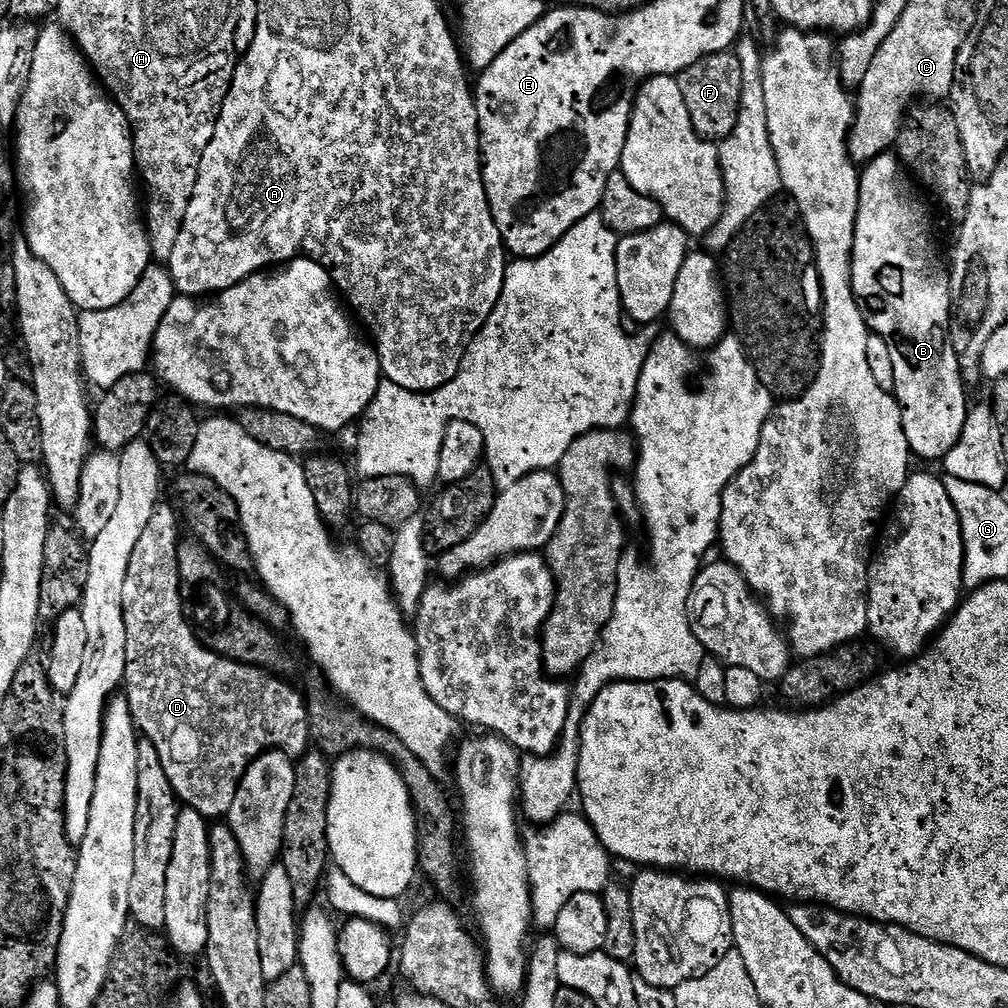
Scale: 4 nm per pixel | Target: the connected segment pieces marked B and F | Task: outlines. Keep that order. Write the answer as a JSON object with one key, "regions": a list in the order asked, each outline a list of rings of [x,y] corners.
{"regions":[[[[885,154],[874,158],[869,164],[863,165],[860,172],[860,193],[858,194],[858,218],[856,219],[856,233],[854,234],[854,246],[852,247],[852,289],[856,295],[856,301],[860,304],[860,309],[864,315],[864,320],[868,323],[869,329],[875,335],[884,339],[886,346],[890,346],[890,359],[894,362],[894,395],[902,410],[902,426],[906,432],[906,440],[909,451],[924,460],[941,461],[946,454],[954,448],[961,437],[962,430],[966,426],[966,418],[970,411],[966,385],[958,358],[954,354],[952,345],[952,282],[949,269],[940,261],[940,252],[936,249],[936,236],[932,233],[932,216],[928,213],[926,205],[920,201],[921,189],[914,183],[913,177],[909,175],[903,164],[900,163],[899,155]]],[[[735,51],[715,52],[704,56],[679,77],[682,102],[690,110],[690,122],[703,140],[721,142],[727,139],[738,122],[743,94],[742,66]]]]}

